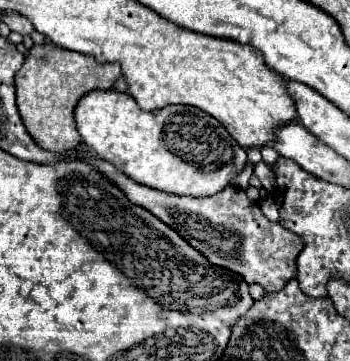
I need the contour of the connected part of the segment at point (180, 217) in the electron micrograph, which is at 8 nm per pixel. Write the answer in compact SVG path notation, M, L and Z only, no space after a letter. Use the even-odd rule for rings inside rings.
M76 151L72 155L88 159L104 177L112 179L112 183L116 183L128 195L128 199L132 199L132 203L140 203L140 207L146 207L148 211L156 213L158 219L162 219L176 233L180 233L210 263L236 271L244 277L246 283L258 283L268 293L274 293L280 291L280 287L284 287L288 279L296 277L294 263L296 255L302 251L300 239L292 231L284 229L280 223L268 221L260 211L258 203L252 203L242 189L228 185L210 197L180 197L144 187L122 175L114 165L96 157L88 157L82 151Z

